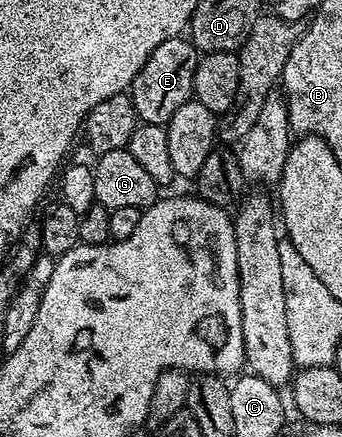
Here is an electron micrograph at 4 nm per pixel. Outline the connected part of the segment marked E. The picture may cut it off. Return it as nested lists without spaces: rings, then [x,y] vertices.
[[[185,37],[163,41],[163,45],[153,50],[151,57],[147,57],[143,69],[139,69],[131,88],[131,98],[141,123],[168,124],[175,109],[179,109],[179,105],[193,98],[193,82],[198,58],[197,48]]]

